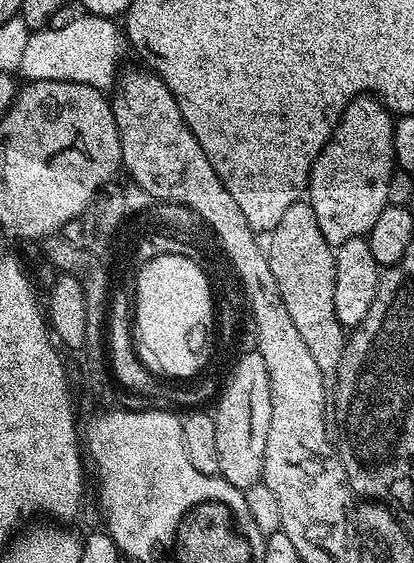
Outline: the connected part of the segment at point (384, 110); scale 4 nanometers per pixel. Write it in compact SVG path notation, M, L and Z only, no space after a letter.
M369 94L357 96L316 158L310 171L308 202L331 246L348 242L348 238L369 237L376 218L380 218L380 210L386 208L388 182L396 170L392 146L394 121L395 117L381 100Z

